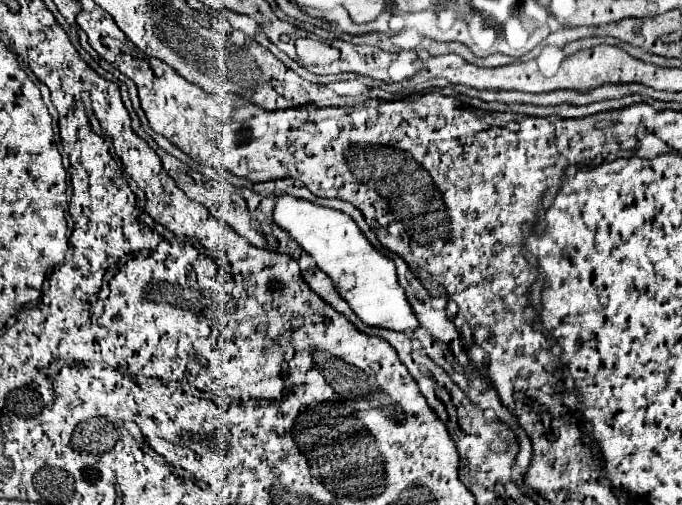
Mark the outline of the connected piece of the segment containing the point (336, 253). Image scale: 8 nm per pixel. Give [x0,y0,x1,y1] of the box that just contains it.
[274,193,418,333]

